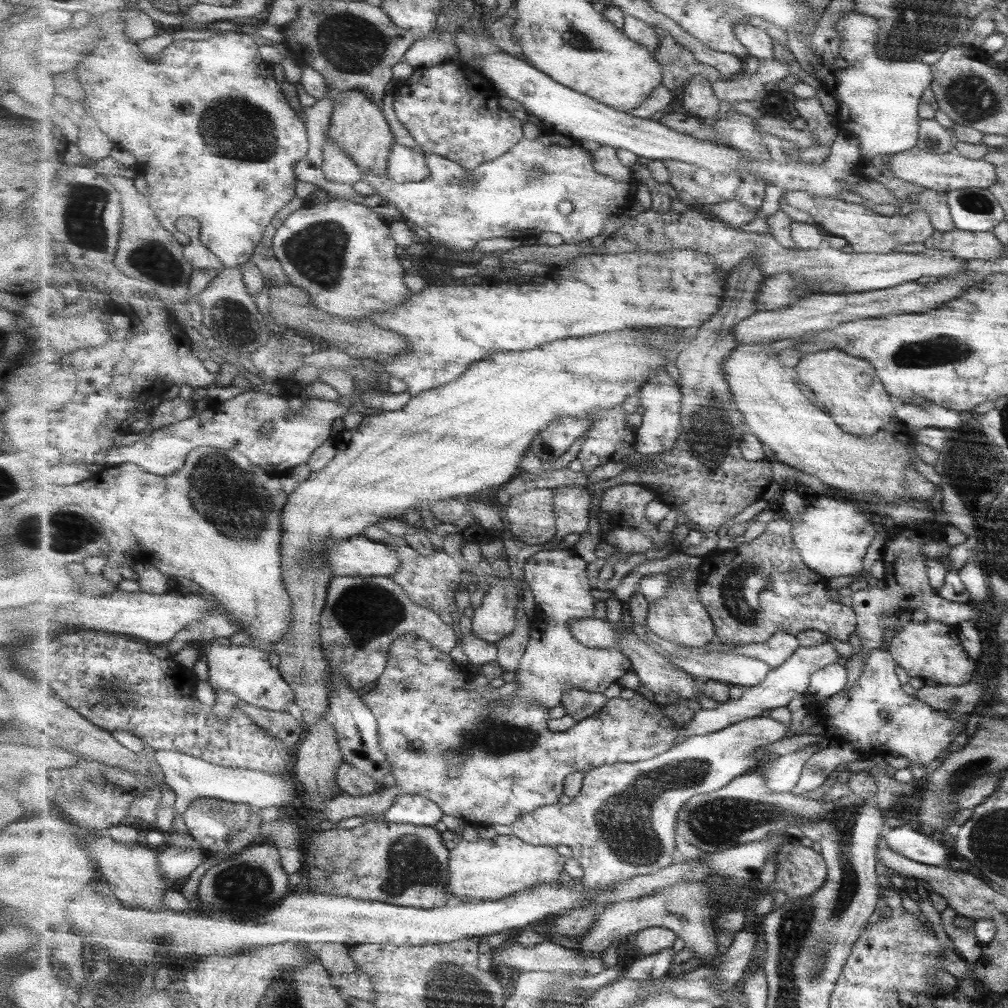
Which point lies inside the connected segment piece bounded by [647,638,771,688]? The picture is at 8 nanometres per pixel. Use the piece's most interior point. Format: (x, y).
(744, 671)

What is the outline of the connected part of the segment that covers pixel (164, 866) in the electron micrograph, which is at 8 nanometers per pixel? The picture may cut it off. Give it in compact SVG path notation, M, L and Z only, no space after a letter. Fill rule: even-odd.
M197 844L197 849L191 847L168 846L158 855L158 863L162 877L167 882L177 882L181 878L187 878L197 866L201 866L203 859L207 859L211 852L204 846Z

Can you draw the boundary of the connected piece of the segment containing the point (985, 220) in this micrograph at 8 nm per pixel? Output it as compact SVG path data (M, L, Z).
M960 188L943 194L954 229L990 231L1004 217L1001 205L985 188Z

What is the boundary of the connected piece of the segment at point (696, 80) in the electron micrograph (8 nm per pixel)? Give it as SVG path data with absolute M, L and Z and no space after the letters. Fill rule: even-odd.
M693 76L681 92L681 110L695 118L707 121L724 110L723 104L715 96L712 83L701 76Z

